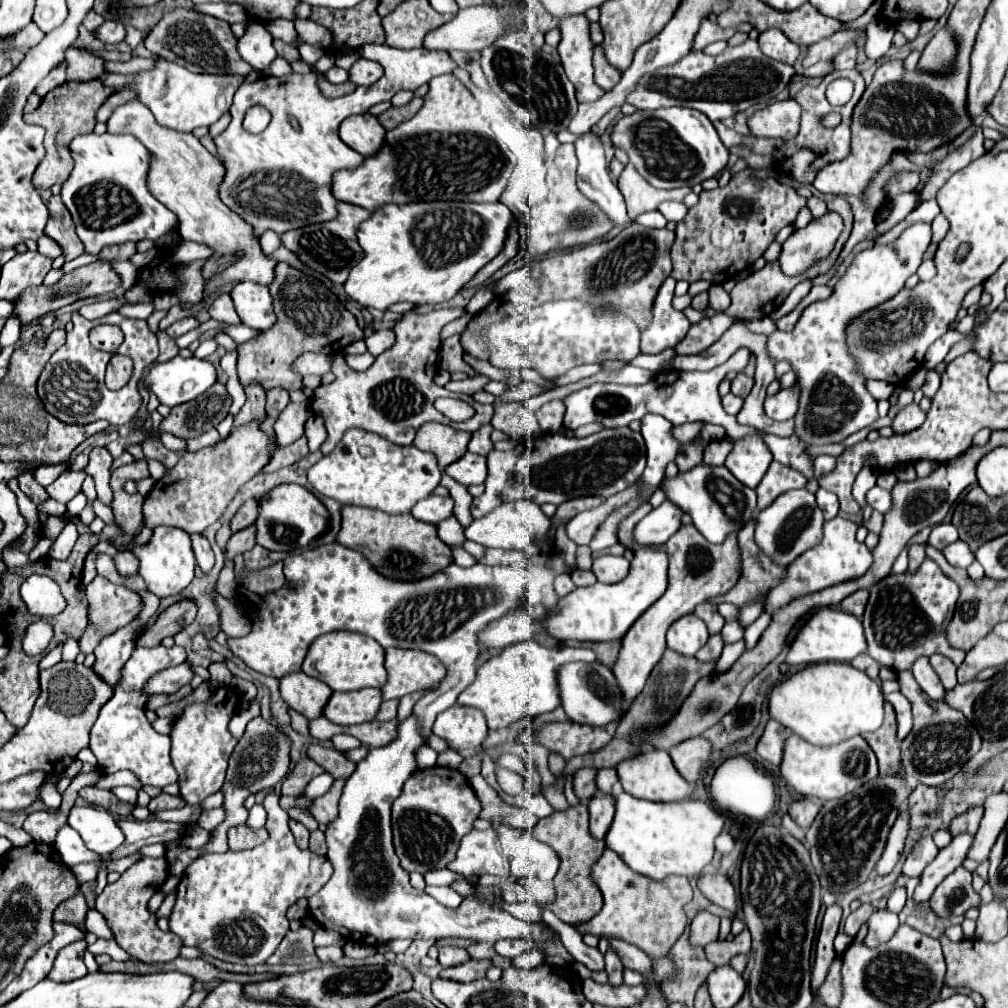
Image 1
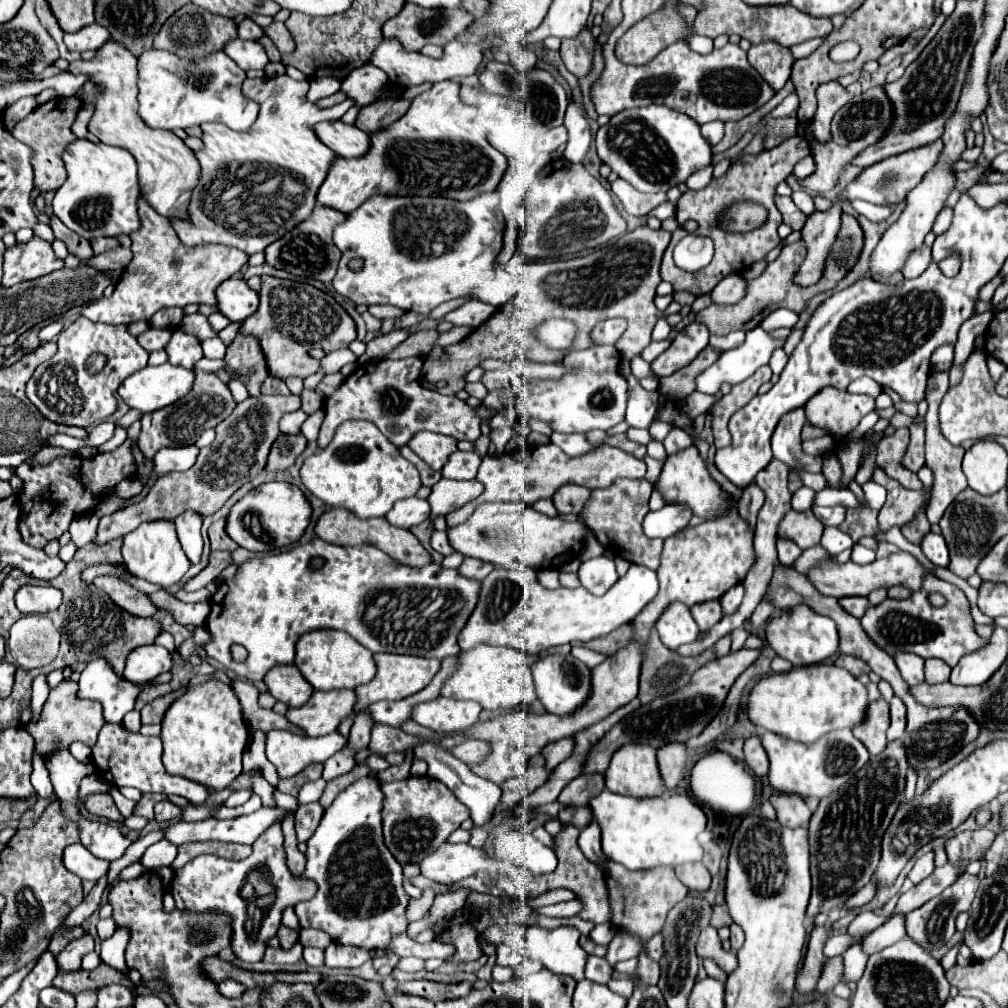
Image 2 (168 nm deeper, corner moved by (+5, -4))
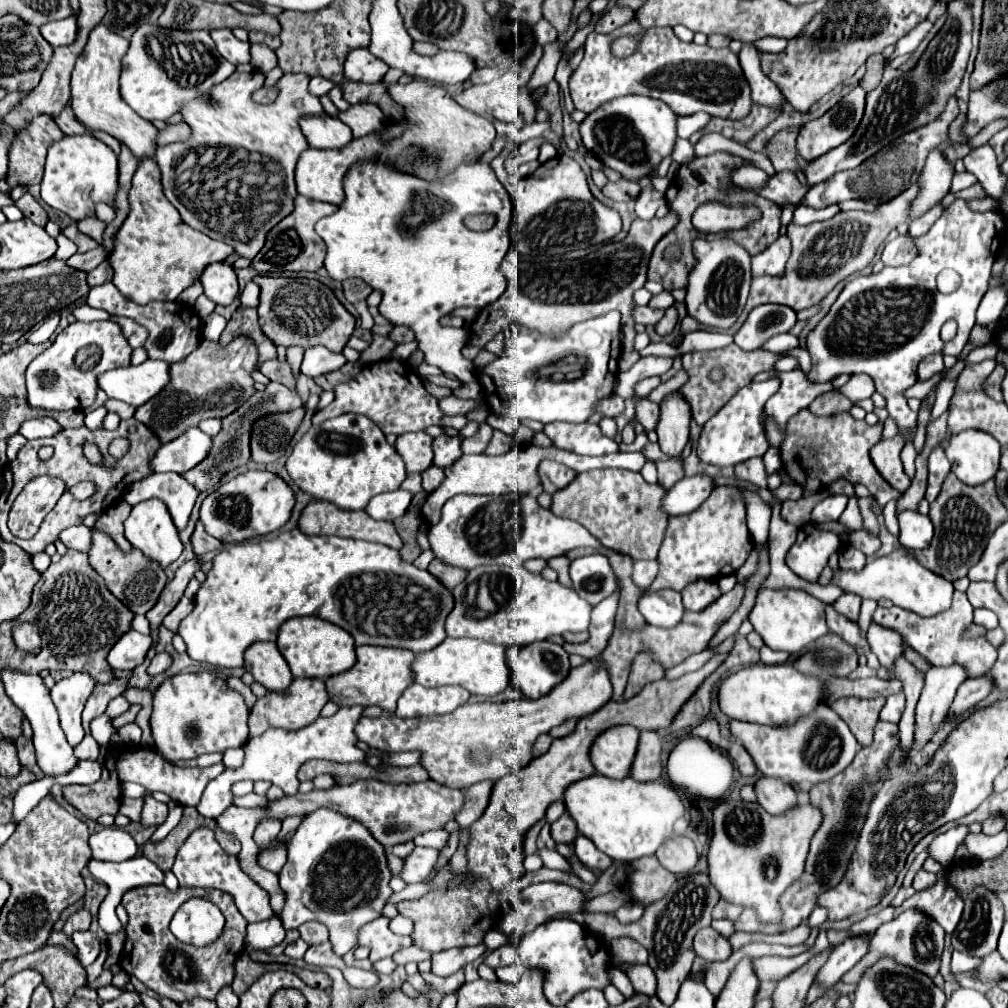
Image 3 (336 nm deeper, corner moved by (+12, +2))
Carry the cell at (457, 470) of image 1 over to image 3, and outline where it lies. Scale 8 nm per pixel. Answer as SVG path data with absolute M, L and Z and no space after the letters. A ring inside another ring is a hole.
M448 435L436 437L434 443L432 443L432 449L434 449L434 465L440 467L440 469L446 469L446 467L454 465L456 459L460 459L464 455L460 439L458 437L448 437Z

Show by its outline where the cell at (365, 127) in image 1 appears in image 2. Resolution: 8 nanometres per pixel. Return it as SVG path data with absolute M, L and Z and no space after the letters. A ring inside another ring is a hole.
M325 121L313 125L319 141L327 145L337 157L361 157L369 149L369 135L355 125L345 125L341 121Z

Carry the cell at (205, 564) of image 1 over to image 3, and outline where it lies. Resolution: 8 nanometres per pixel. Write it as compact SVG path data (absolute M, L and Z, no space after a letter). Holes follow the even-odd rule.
M152 473L142 481L132 483L122 495L122 499L126 499L130 505L136 505L150 497L158 497L160 501L164 501L176 529L184 531L194 509L198 491L188 485L188 481L182 479L178 473Z

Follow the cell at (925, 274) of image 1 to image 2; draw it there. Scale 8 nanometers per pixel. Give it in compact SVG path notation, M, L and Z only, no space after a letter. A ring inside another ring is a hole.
M921 245L911 253L911 257L907 257L901 273L905 279L915 279L927 269L929 263L931 263L931 249L927 245Z

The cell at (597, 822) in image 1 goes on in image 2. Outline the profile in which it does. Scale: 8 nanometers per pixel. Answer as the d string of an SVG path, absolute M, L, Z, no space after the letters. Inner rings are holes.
M593 821L593 823L589 823L583 831L581 831L581 835L579 835L579 847L581 847L581 851L583 851L583 855L591 861L591 863L595 863L595 865L601 865L601 871L607 867L607 857L605 857L605 853L601 851L601 831L599 831L599 825Z

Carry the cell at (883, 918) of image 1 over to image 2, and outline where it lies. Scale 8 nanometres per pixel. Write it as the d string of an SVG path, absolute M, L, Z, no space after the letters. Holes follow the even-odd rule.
M851 945L845 953L843 953L843 973L841 973L841 981L849 983L849 981L859 981L859 977L863 975L867 963L867 955L861 951L861 945Z

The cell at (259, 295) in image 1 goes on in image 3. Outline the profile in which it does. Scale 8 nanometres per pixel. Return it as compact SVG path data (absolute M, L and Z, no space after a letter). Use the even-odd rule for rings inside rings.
M212 263L202 275L204 295L212 299L216 305L230 305L238 295L238 279L230 265Z

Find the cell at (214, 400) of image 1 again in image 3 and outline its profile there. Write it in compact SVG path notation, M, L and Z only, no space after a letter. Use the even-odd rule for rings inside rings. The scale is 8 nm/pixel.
M248 337L234 339L226 347L222 347L220 343L202 341L200 347L188 359L170 365L168 387L164 387L164 391L160 391L160 395L152 397L148 403L140 405L134 413L134 419L144 423L160 439L160 443L168 443L168 441L180 437L182 433L186 433L190 427L196 427L202 419L224 417L224 415L236 411L236 407L240 407L240 403L244 403L244 399L248 399L248 395L252 395L252 391L254 391L254 387L252 387L254 381L250 377L250 373L254 371L254 365L256 365L256 347L252 341L248 341Z

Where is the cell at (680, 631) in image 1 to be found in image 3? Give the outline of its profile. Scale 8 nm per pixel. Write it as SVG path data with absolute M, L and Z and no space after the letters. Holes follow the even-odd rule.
M662 589L656 593L644 593L638 603L644 619L654 627L676 627L684 617L684 605L678 591Z

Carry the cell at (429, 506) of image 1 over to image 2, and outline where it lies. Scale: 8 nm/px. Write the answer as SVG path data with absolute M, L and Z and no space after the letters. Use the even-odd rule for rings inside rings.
M411 497L411 499L403 499L403 501L397 501L393 505L393 509L385 515L385 519L391 523L391 525L397 525L397 527L413 527L413 525L419 525L421 521L425 521L431 513L431 507L425 499L419 499L419 497Z

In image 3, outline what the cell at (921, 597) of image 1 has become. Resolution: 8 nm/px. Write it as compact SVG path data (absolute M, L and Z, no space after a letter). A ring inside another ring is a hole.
M954 591L952 607L934 617L920 617L902 607L890 607L890 609L878 607L872 621L900 633L906 639L908 647L912 647L914 651L930 659L930 663L934 665L962 663L968 667L968 677L982 677L984 673L988 673L988 669L996 661L996 647L986 637L964 637L964 631L972 623L972 613L974 613L974 607L970 605L966 593Z

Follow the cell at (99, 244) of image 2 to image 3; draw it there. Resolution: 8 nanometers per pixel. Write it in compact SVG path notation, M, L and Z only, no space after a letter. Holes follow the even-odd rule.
M92 217L92 219L84 219L84 221L80 221L80 223L78 223L78 229L80 229L84 235L92 237L96 243L102 243L102 235L104 235L106 225L104 225L100 219Z

